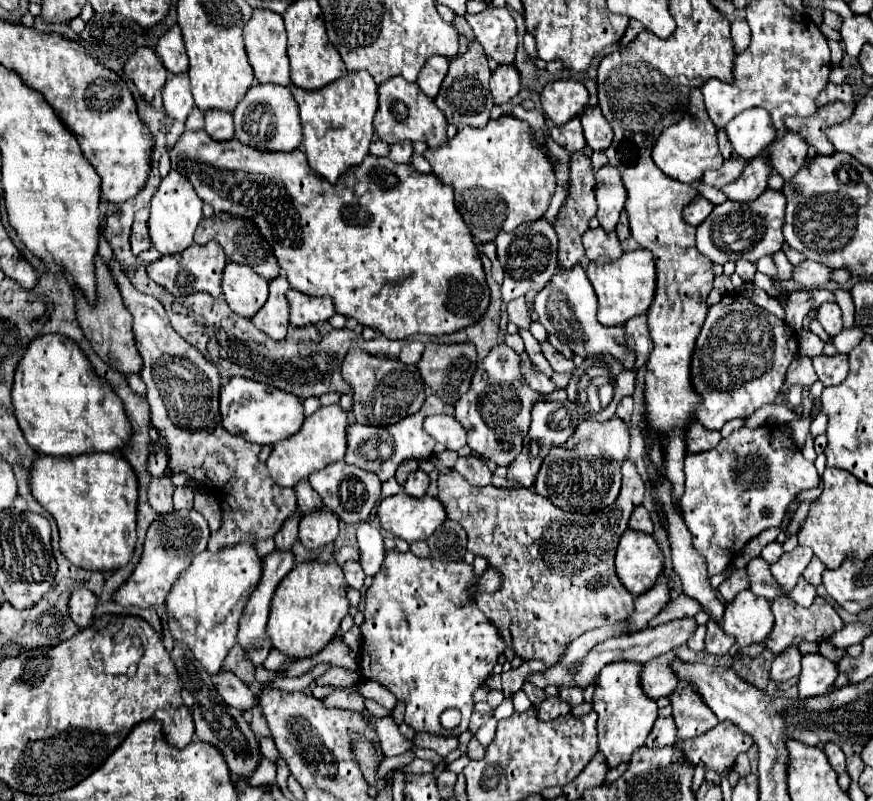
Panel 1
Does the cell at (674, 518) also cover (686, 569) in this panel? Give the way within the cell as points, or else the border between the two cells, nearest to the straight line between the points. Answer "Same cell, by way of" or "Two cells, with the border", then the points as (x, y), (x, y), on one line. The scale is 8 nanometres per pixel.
Same cell, by way of (682, 544)

